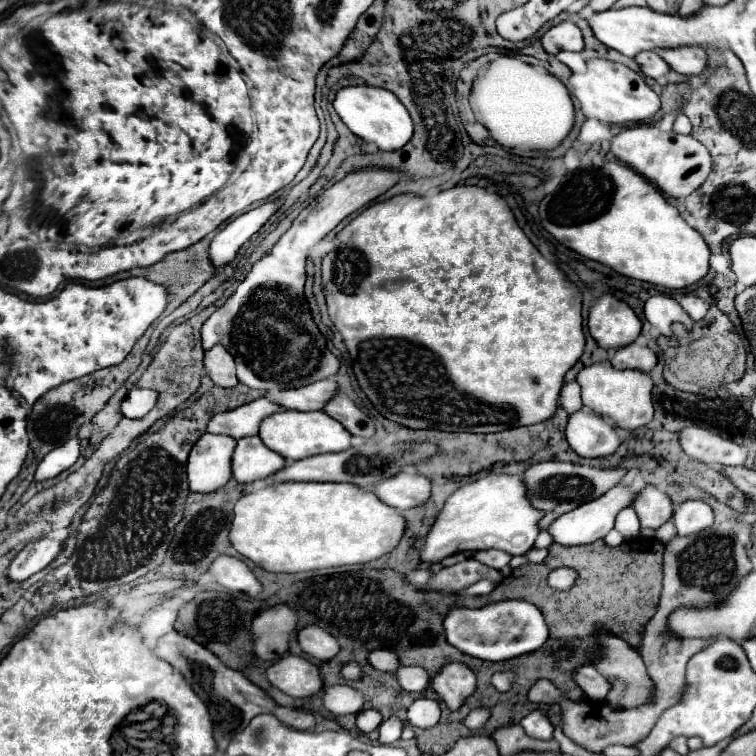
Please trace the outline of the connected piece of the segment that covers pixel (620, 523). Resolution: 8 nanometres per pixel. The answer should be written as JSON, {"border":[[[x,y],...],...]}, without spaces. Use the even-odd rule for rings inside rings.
{"border":[[[631,506],[623,508],[623,510],[617,514],[615,528],[617,528],[627,540],[639,536],[639,518],[637,518],[637,514],[635,514],[635,510],[633,510]]]}

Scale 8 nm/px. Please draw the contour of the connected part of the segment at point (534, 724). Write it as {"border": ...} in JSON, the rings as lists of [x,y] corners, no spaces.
{"border":[[[535,710],[531,712],[529,716],[525,716],[521,720],[521,726],[525,728],[525,732],[533,738],[539,738],[539,740],[547,740],[547,738],[553,738],[553,724],[549,722],[547,714],[541,712],[541,710]]]}

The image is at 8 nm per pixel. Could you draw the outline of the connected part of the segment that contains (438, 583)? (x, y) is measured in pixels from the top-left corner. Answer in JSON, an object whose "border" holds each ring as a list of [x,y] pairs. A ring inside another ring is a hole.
{"border":[[[475,558],[463,560],[451,568],[437,570],[431,580],[421,586],[419,590],[429,592],[461,592],[463,588],[471,586],[477,580],[501,580],[501,574],[485,564],[479,564]]]}

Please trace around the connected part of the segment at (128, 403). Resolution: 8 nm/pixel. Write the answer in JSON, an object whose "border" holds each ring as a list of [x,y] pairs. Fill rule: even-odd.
{"border":[[[131,388],[125,396],[125,400],[121,402],[121,414],[125,418],[143,418],[157,400],[157,392],[155,390],[143,390],[143,388]]]}

